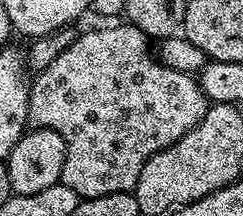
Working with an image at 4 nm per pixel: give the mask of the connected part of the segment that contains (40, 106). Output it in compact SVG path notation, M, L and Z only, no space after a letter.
M119 23L108 24L111 25L108 29L91 29L88 33L80 32L75 41L69 43L69 47L65 47L65 51L61 51L61 55L57 55L57 59L53 59L53 63L49 63L49 67L38 70L36 77L39 78L36 81L34 78L30 82L31 94L29 95L29 111L27 112L28 122L37 129L57 131L57 135L61 135L61 139L65 139L67 154L65 155L65 167L63 168L61 184L73 191L77 191L77 195L81 199L132 192L137 183L137 175L141 175L141 167L145 167L145 163L149 158L157 155L157 151L177 143L177 139L181 139L181 135L193 131L193 127L197 127L197 123L201 123L201 119L206 115L209 108L207 96L203 94L198 80L192 74L173 71L173 67L165 67L153 56L152 50L151 53L147 50L149 38L137 26L130 23L115 24Z

